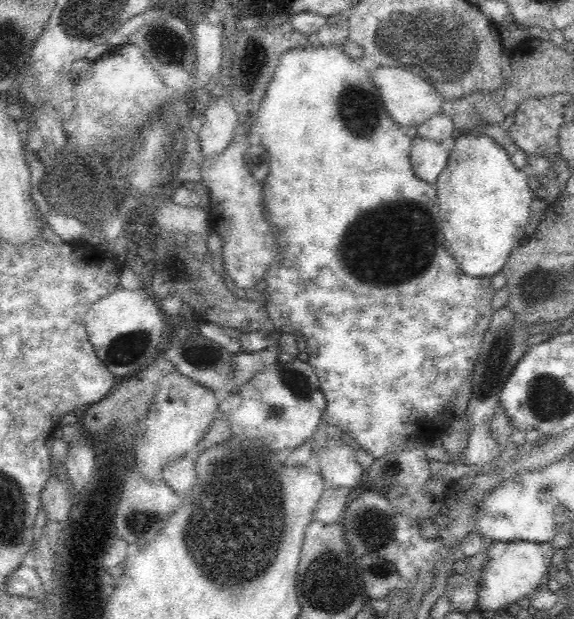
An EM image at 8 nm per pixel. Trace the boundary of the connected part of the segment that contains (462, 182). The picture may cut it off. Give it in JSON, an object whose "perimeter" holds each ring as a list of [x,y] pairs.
{"perimeter":[[[462,136],[449,152],[448,165],[436,179],[438,207],[444,230],[444,246],[459,263],[462,273],[470,277],[493,276],[502,271],[508,257],[525,236],[530,222],[530,203],[534,196],[522,168],[514,166],[507,151],[491,137]]]}

